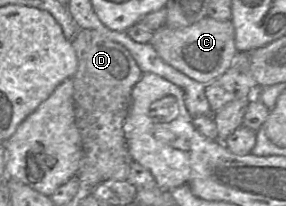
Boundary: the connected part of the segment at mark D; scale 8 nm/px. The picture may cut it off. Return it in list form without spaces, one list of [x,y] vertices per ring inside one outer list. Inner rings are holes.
[[[80,29],[71,44],[77,58],[77,70],[73,76],[75,123],[83,149],[83,156],[75,175],[82,185],[99,185],[107,180],[126,180],[130,164],[134,160],[127,147],[123,124],[129,112],[132,90],[143,72],[126,47],[96,30]]]

